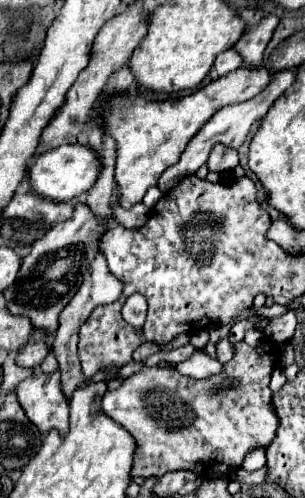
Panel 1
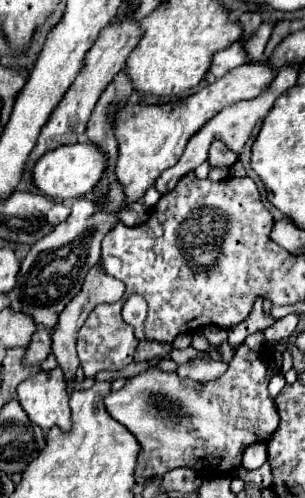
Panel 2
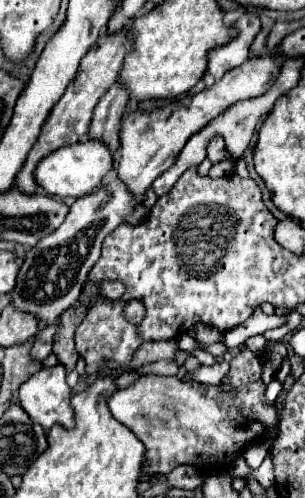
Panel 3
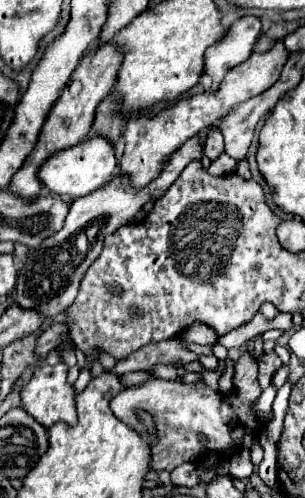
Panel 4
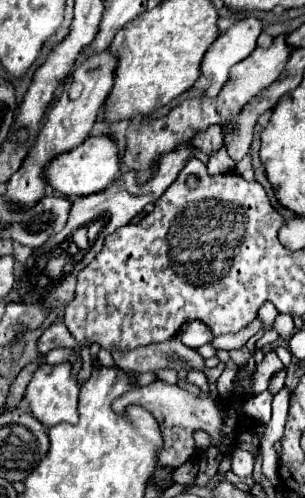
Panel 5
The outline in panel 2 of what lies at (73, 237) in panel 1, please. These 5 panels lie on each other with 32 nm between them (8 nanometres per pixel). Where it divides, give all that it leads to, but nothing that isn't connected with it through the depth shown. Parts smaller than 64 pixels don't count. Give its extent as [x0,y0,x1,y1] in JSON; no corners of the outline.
[6,176,124,328]

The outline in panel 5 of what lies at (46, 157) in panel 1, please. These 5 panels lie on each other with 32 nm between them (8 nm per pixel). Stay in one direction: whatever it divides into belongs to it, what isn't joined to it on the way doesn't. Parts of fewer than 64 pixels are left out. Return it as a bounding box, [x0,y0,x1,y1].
[44,136,120,198]

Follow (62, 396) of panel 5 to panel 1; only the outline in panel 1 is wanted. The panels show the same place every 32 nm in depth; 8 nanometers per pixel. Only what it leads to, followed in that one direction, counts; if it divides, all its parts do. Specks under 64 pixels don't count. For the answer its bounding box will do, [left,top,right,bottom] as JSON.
[16,372,68,434]

